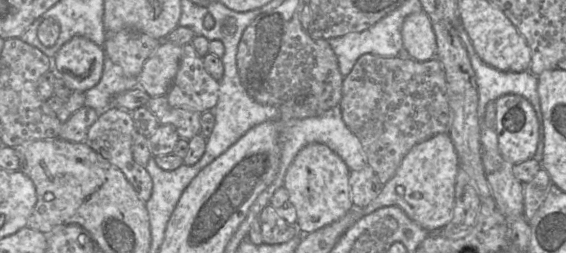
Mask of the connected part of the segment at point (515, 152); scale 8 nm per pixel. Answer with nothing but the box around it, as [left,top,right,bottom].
[495,94,539,165]

